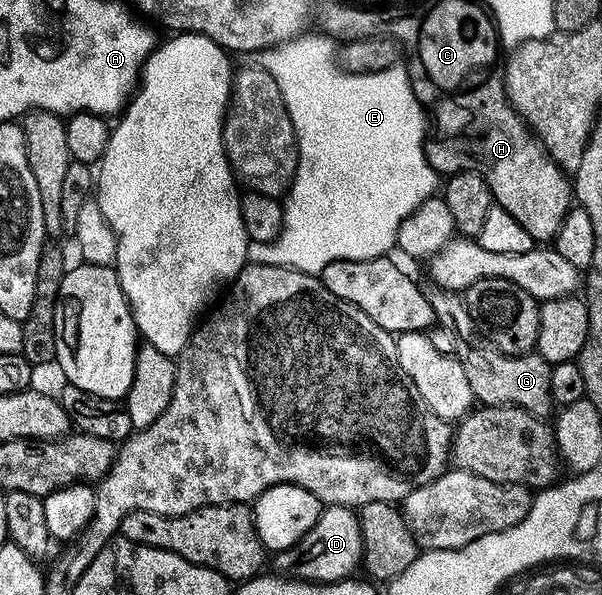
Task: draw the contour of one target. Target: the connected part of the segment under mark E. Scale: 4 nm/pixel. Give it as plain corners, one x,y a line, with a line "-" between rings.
307,32
294,41
262,49
258,54
258,65
268,71
281,88
285,109
296,133
299,161
282,201
282,231
272,241
249,244
248,259
253,265
285,265
320,275
334,260
370,260
391,254
399,225
437,192
438,174
424,154
425,106
412,90
409,70
399,63
373,73
349,73
338,60
337,42
327,35
315,34

